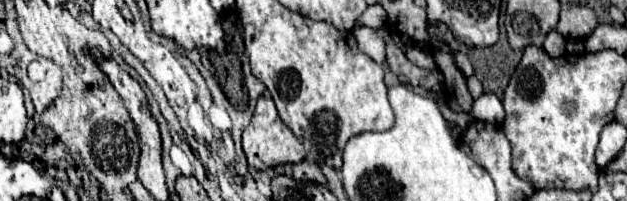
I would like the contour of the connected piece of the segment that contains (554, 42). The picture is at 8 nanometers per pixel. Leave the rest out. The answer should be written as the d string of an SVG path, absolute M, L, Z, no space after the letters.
M551 31L545 39L543 49L547 51L549 57L559 57L565 53L565 37L561 37L557 31Z

